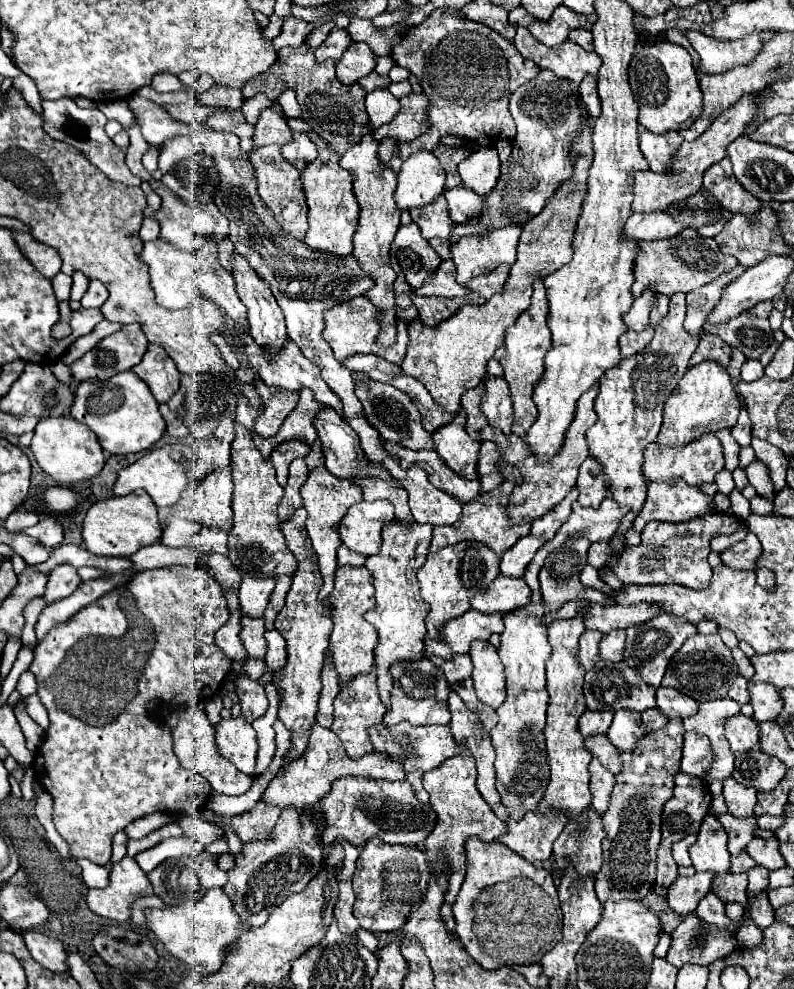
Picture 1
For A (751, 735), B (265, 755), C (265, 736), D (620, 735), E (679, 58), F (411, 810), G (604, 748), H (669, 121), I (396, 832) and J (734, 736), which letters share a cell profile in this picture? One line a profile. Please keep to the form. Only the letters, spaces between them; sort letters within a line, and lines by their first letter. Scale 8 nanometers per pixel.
A J
B C
D
E H
F I
G

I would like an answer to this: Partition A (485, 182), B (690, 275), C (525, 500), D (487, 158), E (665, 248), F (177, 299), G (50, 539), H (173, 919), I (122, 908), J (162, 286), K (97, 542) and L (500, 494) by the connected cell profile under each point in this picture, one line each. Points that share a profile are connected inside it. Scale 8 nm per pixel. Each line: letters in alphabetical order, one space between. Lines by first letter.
A D
B E
C
F J
G
H
I
K
L

